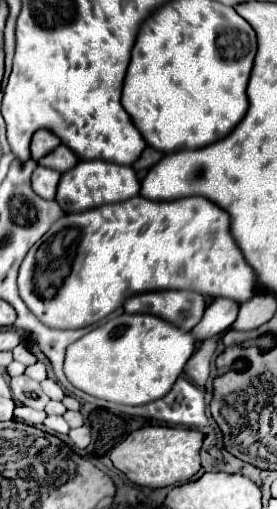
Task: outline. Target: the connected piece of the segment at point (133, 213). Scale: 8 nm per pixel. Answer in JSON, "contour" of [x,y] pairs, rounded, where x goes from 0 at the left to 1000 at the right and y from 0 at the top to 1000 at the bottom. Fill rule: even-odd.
{"contour":[[[487,385],[473,393],[430,397],[430,401],[386,401],[357,405],[336,413],[307,413],[285,420],[235,420],[220,432],[206,432],[184,452],[105,491],[90,503],[76,530],[69,530],[69,578],[76,589],[97,597],[97,605],[177,644],[314,644],[401,613],[415,613],[430,601],[444,601],[451,585],[516,578],[516,574],[560,574],[560,570],[697,570],[726,582],[755,585],[834,585],[877,597],[892,585],[921,582],[935,570],[928,546],[913,527],[884,515],[870,491],[856,487],[834,456],[827,456],[827,420],[805,417],[783,401],[769,401],[747,389],[726,385],[690,385],[661,393],[625,393],[625,397],[552,397],[516,385]],[[199,448],[300,448],[300,464],[285,472],[285,487],[271,495],[271,511],[256,519],[256,534],[242,550],[227,550],[227,589],[184,585],[184,609],[177,609],[177,589],[141,585],[126,576],[126,554],[119,554],[119,527],[130,523],[130,503],[141,483],[155,472],[199,464]]]}

